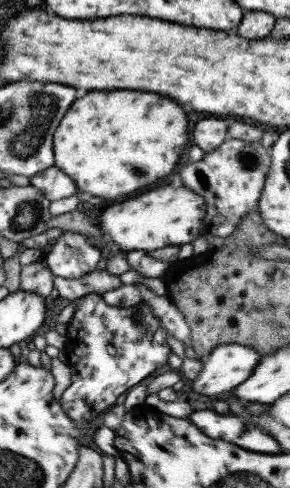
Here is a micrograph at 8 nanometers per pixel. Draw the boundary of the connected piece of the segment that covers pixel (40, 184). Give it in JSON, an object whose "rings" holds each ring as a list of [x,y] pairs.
{"rings":[[[54,166],[31,178],[31,184],[50,201],[59,200],[76,193],[74,181]]]}

